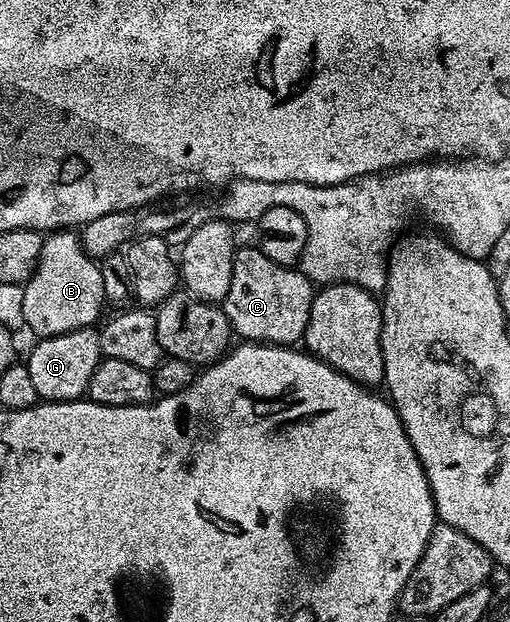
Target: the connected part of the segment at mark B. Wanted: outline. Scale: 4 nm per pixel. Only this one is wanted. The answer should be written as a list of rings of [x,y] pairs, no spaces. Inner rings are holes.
[[[68,229],[51,232],[43,240],[41,255],[33,271],[34,276],[24,283],[22,292],[24,293],[24,324],[35,331],[35,336],[63,335],[81,327],[94,327],[99,322],[98,314],[102,311],[102,305],[107,302],[104,279],[99,264],[92,256],[85,253],[81,238],[75,232]]]

